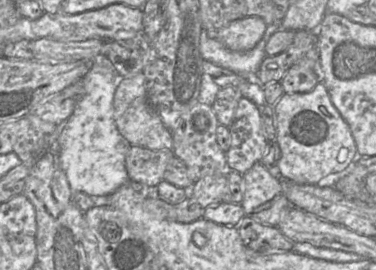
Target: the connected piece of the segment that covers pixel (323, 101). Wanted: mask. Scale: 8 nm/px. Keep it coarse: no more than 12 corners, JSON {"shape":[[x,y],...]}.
{"shape":[[324,83],[273,108],[282,181],[318,185],[358,156]]}

